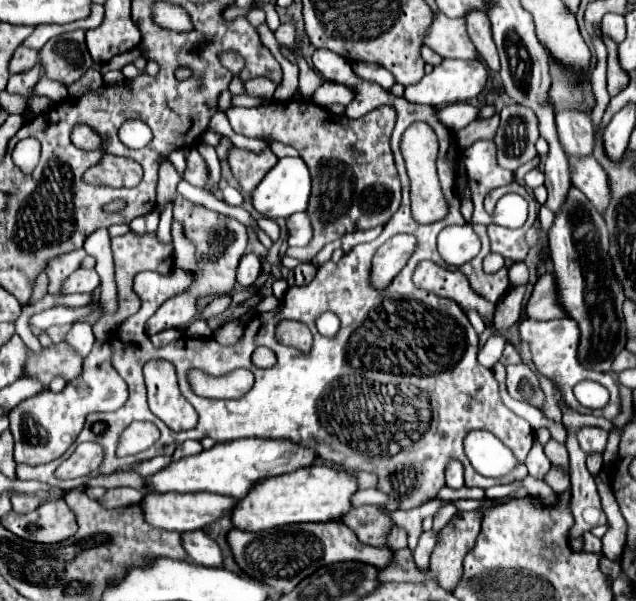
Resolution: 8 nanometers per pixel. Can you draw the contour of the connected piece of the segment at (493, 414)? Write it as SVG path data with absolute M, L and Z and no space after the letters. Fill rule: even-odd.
M316 50L314 56L312 56L312 64L314 68L330 82L338 82L338 84L344 84L348 88L354 90L356 98L346 106L346 116L348 118L360 118L362 114L368 114L372 112L374 108L380 108L382 104L388 104L396 110L396 126L394 126L394 132L392 132L392 152L394 152L394 160L396 160L396 168L398 168L398 174L400 174L400 180L402 180L402 206L400 210L388 220L388 224L384 226L382 234L368 242L368 244L358 244L354 246L348 254L344 254L338 262L324 262L318 266L318 272L316 272L316 278L310 282L310 284L304 284L304 286L290 286L288 292L284 294L284 300L280 302L280 306L272 312L266 312L266 314L256 314L250 324L246 326L244 330L244 336L238 344L234 346L220 346L214 338L190 338L190 336L181 336L180 340L175 340L168 346L168 348L154 348L144 332L144 322L151 317L156 310L162 305L162 302L166 298L172 298L180 292L186 292L188 286L192 284L192 274L188 270L182 270L182 268L174 268L170 276L160 276L158 272L152 272L152 270L146 270L146 272L140 272L136 274L134 278L134 290L136 294L142 298L142 308L126 318L122 322L122 326L118 328L114 340L110 340L112 344L112 350L114 350L114 356L112 356L112 366L118 370L118 374L126 380L128 384L128 390L130 390L130 396L126 400L126 404L122 408L118 408L116 412L104 412L104 414L92 414L88 416L86 424L84 424L84 430L80 432L80 436L76 438L74 446L70 448L70 452L66 452L64 456L60 456L58 460L50 462L50 464L44 464L44 466L36 466L36 468L30 468L30 466L16 466L16 476L18 480L40 480L40 482L46 482L46 484L52 484L52 486L60 486L60 488L66 488L66 490L72 490L74 486L82 488L90 478L98 476L98 474L110 474L116 470L116 466L124 468L124 458L116 458L116 446L118 446L118 440L122 436L122 432L126 430L126 426L132 422L132 420L150 420L158 426L160 430L160 440L146 452L142 452L142 460L148 460L148 458L154 458L158 454L164 454L164 448L172 446L180 446L184 440L202 440L206 436L214 438L216 442L228 442L228 440L238 440L238 438L252 438L252 436L262 436L262 438L292 438L294 442L298 444L306 444L306 446L312 446L318 450L320 458L324 460L330 460L330 462L336 462L344 468L354 468L354 470L368 470L368 472L374 472L378 474L380 478L380 484L378 488L384 490L386 494L394 496L400 500L400 508L402 510L410 510L410 508L416 508L420 504L424 504L426 500L430 500L442 486L444 486L444 468L448 464L450 458L456 458L464 464L464 479L465 486L478 486L478 488L488 488L488 486L494 486L494 484L502 484L502 480L492 480L492 478L484 478L480 476L470 460L466 458L464 454L464 438L468 432L472 430L486 430L486 432L492 432L494 436L498 436L520 460L520 466L506 478L506 484L512 484L512 482L520 482L528 476L526 472L526 466L524 466L524 458L526 454L530 452L532 448L532 442L534 442L534 430L530 426L528 420L520 418L518 414L514 414L510 408L506 408L506 404L502 402L500 398L500 384L498 380L494 378L492 370L484 368L478 364L476 360L476 354L478 354L478 334L476 330L472 328L470 320L466 318L464 310L454 302L454 300L440 300L436 294L432 292L424 292L420 290L414 282L412 282L412 274L414 274L414 268L420 260L431 260L443 268L450 268L441 257L438 255L436 250L436 238L438 238L438 232L446 226L452 226L452 224L464 224L464 218L460 214L460 200L456 196L456 176L454 176L454 170L450 166L450 152L452 156L458 154L458 146L456 146L456 140L452 136L452 132L442 126L438 120L436 120L436 110L432 106L422 106L422 104L412 104L404 98L396 98L394 94L390 94L388 90L380 88L378 84L374 82L368 82L368 80L362 80L358 78L352 68L348 66L348 62L340 56L336 56L334 52L328 52L328 50ZM416 120L422 120L426 124L430 124L438 136L439 153L437 156L436 167L437 174L440 184L442 184L442 192L446 196L446 202L448 202L448 216L444 216L442 220L438 222L432 222L432 224L418 224L414 218L412 218L412 212L410 212L410 182L408 182L408 174L406 174L406 166L404 166L404 158L402 158L402 152L400 152L400 138L404 134L404 130L416 122ZM396 234L412 234L416 236L416 250L412 254L412 258L408 260L408 264L404 266L404 270L394 278L394 282L378 292L378 290L372 290L368 286L368 276L370 276L370 260L374 256L374 252L392 236ZM324 310L332 310L336 316L340 316L340 330L336 336L332 338L326 338L322 334L318 334L316 326L314 326L314 318L324 312ZM282 320L298 320L302 324L306 324L314 336L314 346L310 352L302 352L294 346L286 346L282 342L276 340L276 326L282 322ZM256 346L268 346L270 350L276 352L278 356L278 362L274 368L268 368L268 370L262 370L262 368L256 368L250 360L250 354L254 352ZM148 360L168 360L174 364L176 368L176 374L178 374L178 384L180 384L180 392L182 396L196 408L200 420L198 420L198 426L194 430L188 430L188 432L172 432L168 426L160 424L160 420L156 420L156 416L152 416L150 408L148 408L148 402L146 402L146 384L144 384L144 376L142 376L142 366L148 362ZM190 368L200 368L204 370L206 374L212 374L212 376L224 376L236 368L246 368L254 374L256 382L254 382L254 388L238 398L238 400L210 400L210 398L200 398L196 396L188 382L186 382L186 372ZM98 420L104 420L108 424L108 430L106 434L102 436L94 436L92 434L92 424L98 422ZM82 442L98 442L104 450L104 462L106 462L106 470L94 470L82 478L74 478L74 480L60 480L54 476L56 468L74 452L74 448Z

